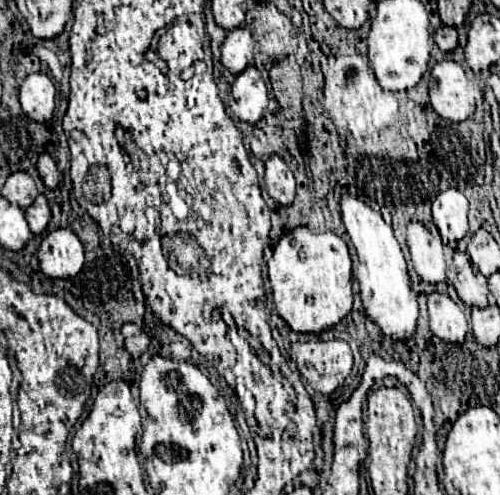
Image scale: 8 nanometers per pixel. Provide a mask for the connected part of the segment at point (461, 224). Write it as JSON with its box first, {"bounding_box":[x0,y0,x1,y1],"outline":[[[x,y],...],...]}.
{"bounding_box":[433,188,467,242],"outline":[[[447,188],[433,200],[433,220],[445,240],[455,242],[467,234],[467,210],[467,198],[457,188]]]}

